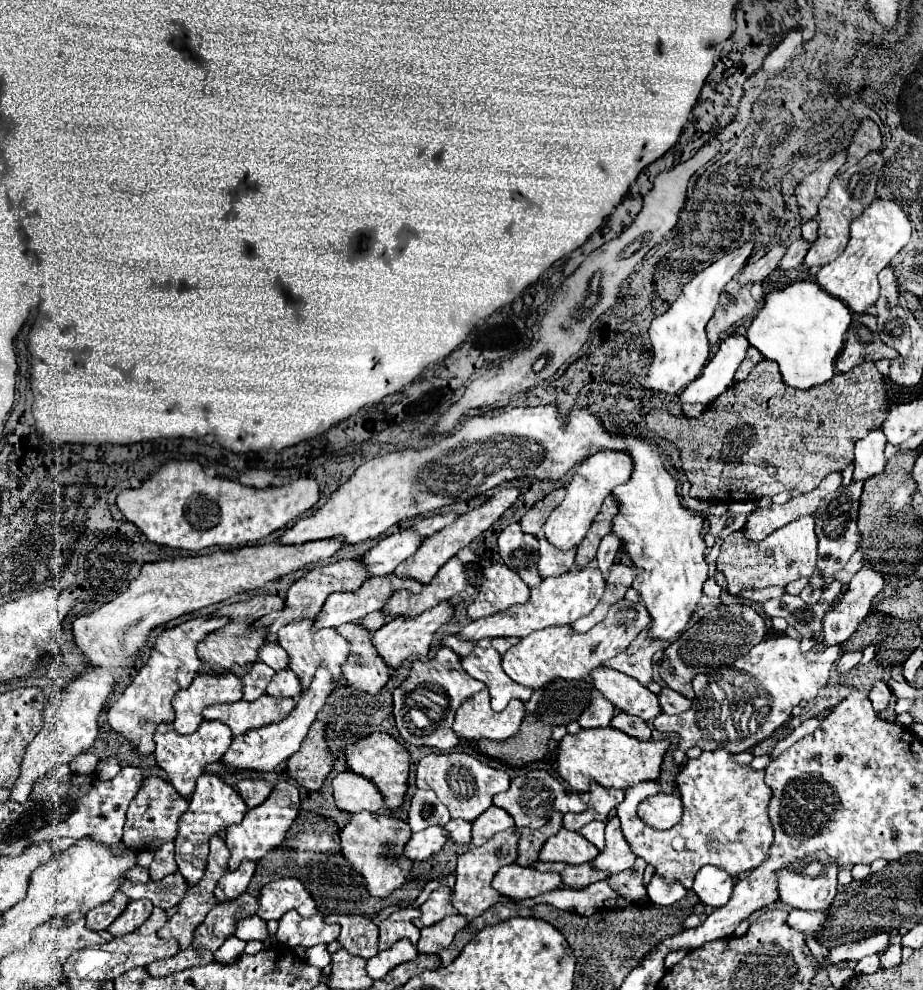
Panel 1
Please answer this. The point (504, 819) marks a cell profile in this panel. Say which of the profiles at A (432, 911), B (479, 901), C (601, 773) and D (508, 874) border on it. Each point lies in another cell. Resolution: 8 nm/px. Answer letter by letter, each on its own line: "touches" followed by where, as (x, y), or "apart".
A: apart
B: touches (493, 835)
C: apart
D: apart

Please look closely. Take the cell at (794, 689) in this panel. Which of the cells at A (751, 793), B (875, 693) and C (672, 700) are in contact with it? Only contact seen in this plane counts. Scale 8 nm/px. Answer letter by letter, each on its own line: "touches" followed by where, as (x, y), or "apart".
A: touches (718, 748)
B: apart
C: touches (680, 712)

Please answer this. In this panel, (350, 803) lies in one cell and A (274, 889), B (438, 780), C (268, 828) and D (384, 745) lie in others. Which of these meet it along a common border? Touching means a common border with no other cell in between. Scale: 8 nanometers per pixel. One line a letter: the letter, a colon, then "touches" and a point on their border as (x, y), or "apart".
A: apart
B: apart
C: apart
D: touches (371, 782)

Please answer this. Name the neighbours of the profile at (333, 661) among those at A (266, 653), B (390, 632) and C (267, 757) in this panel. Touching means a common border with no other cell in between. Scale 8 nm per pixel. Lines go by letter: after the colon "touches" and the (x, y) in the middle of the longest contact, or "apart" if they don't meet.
A: touches (285, 651)
B: apart
C: touches (315, 673)

